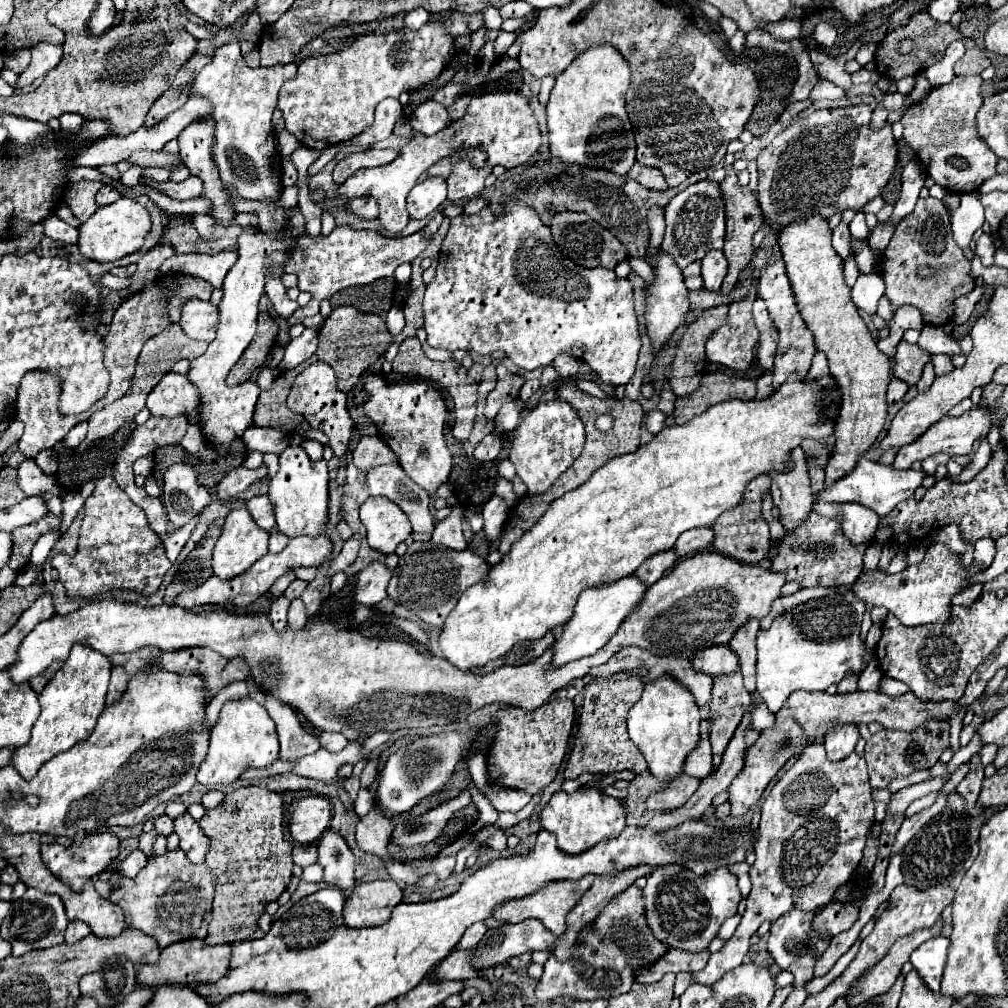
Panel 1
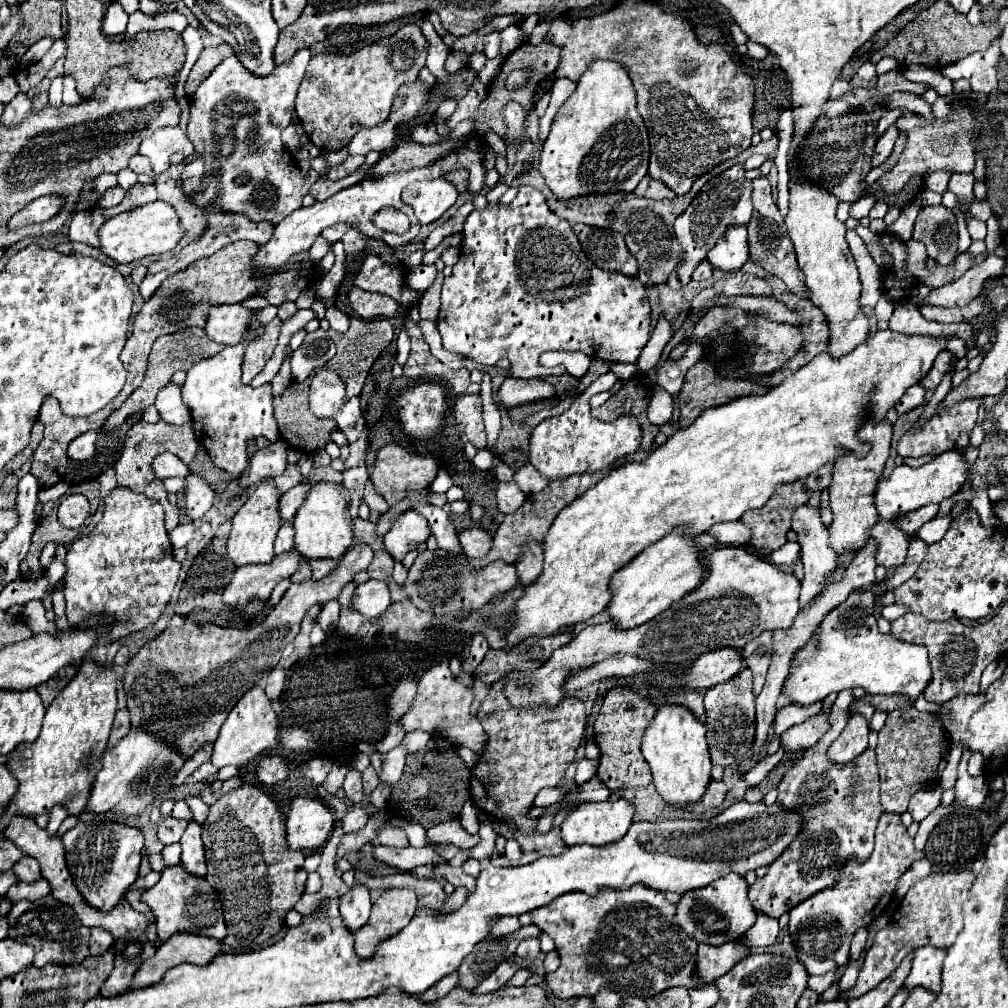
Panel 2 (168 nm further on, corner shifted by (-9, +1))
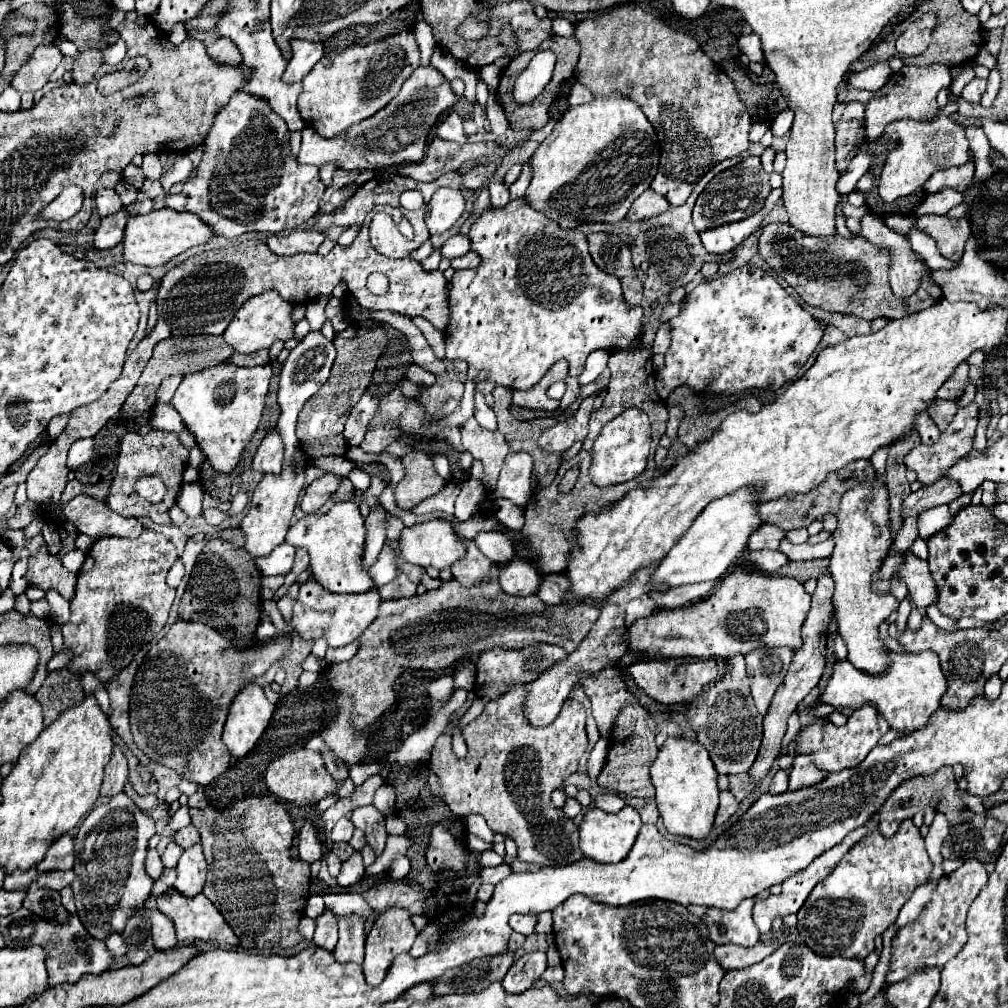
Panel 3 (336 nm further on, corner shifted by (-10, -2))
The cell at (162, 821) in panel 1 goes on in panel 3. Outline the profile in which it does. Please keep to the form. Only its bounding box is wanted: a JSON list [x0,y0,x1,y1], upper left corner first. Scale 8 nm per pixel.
[175,824,201,848]

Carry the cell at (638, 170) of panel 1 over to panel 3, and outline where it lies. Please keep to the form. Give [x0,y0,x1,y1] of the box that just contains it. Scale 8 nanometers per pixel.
[627,188,669,222]

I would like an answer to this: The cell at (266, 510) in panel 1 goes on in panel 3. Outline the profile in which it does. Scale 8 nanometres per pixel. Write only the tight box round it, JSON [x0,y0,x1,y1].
[301,474,343,514]

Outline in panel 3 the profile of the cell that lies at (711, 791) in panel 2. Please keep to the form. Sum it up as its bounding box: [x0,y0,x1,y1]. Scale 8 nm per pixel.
[715,790,739,826]

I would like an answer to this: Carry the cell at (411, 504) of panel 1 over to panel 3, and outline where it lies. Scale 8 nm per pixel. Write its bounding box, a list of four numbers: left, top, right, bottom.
[451,540,493,586]

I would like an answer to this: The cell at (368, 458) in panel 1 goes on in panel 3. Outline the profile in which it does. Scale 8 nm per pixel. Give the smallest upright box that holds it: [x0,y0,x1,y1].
[395,452,447,510]

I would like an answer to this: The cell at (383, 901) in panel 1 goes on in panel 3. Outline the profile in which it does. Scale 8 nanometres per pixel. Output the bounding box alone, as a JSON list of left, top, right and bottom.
[363,908,417,986]

